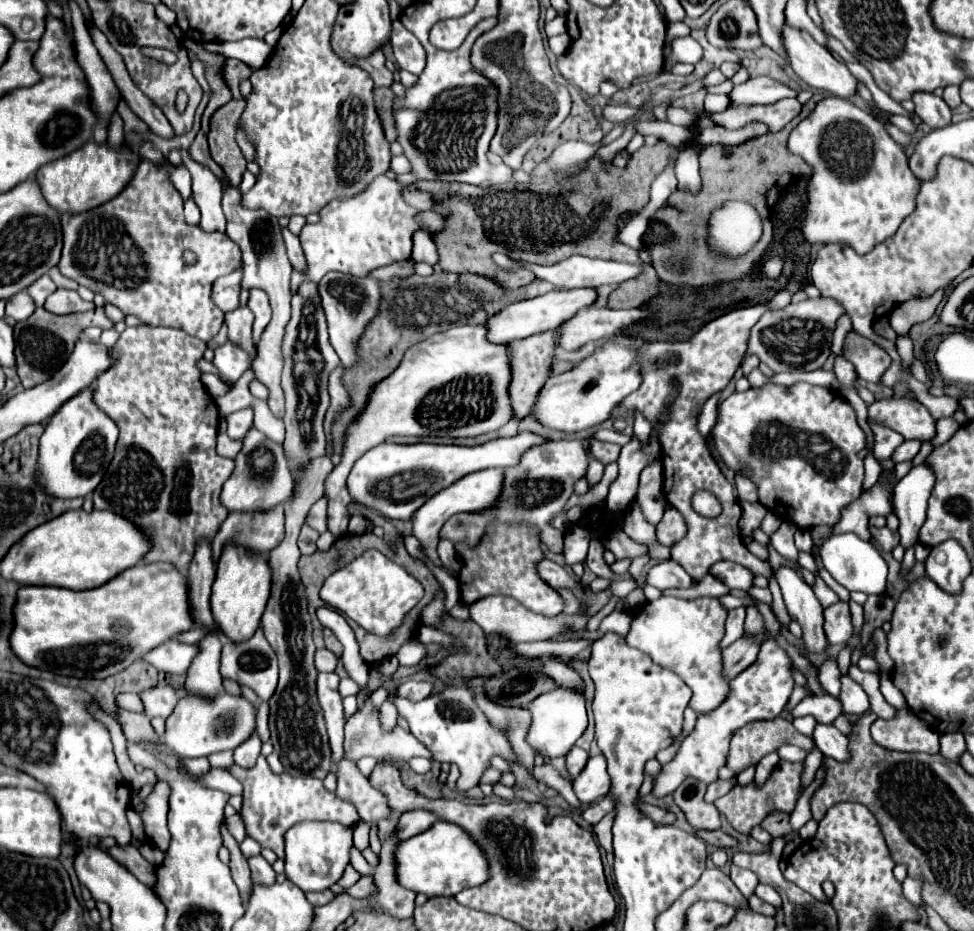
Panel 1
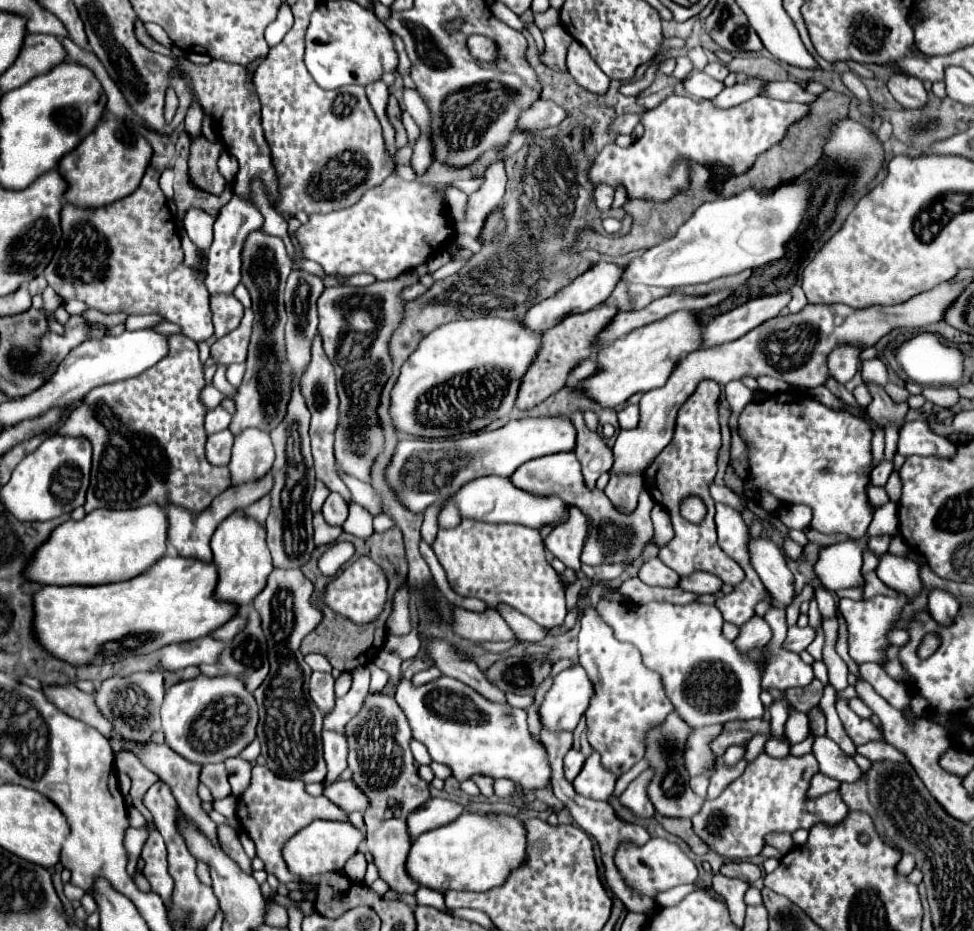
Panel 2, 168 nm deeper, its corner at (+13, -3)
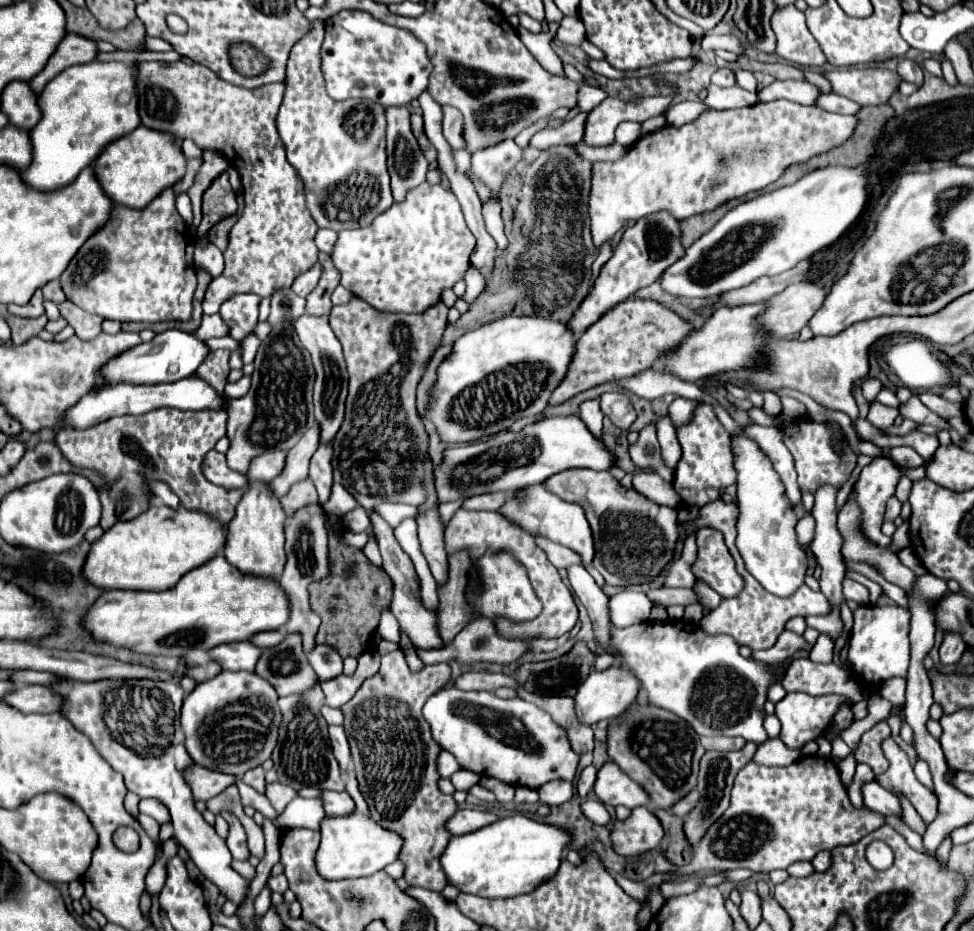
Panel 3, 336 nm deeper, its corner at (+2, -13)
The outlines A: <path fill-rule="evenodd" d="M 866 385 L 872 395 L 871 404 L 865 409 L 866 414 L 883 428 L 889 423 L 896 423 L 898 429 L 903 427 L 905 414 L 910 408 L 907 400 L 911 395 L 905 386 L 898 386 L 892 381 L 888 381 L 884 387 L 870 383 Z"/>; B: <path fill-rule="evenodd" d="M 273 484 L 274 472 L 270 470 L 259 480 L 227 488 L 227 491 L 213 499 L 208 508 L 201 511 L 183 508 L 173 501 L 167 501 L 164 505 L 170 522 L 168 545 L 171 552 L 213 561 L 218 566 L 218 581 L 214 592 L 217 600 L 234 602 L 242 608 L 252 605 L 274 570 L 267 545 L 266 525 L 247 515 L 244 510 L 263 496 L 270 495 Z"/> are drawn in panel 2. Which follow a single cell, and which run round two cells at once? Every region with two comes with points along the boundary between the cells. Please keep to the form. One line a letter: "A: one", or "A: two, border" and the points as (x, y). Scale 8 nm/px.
A: two, border (884, 387), (885, 393), (894, 402), (906, 402)
B: two, border (243, 509), (238, 506), (215, 528), (209, 540), (212, 560)

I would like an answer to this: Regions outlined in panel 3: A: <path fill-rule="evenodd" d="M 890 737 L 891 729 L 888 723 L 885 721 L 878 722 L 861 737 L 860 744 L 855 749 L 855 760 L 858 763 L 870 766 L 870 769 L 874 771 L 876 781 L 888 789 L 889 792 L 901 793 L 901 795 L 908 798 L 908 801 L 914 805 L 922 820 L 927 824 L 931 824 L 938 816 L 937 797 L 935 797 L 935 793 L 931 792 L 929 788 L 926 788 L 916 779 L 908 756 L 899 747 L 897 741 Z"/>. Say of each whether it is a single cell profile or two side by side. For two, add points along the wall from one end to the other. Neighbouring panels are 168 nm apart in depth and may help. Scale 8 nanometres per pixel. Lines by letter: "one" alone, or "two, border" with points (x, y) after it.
A: two, border (890, 739), (885, 739), (880, 744), (883, 755), (889, 762), (889, 766), (875, 777)

